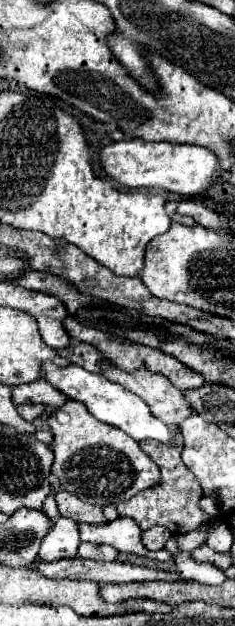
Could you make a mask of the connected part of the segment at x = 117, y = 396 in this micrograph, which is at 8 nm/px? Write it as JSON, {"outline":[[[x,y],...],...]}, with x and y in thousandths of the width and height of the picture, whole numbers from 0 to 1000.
{"outline":[[[204,580],[204,583],[187,583],[187,605],[213,609],[238,621],[255,621],[298,637],[357,644],[409,669],[519,685],[528,692],[545,692],[587,708],[638,704],[638,701],[672,704],[672,708],[698,708],[698,711],[757,708],[766,692],[732,688],[732,682],[706,679],[689,669],[664,669],[638,660],[638,650],[621,647],[621,641],[604,641],[587,631],[570,631],[536,618],[443,605],[426,596],[374,596],[357,586],[315,583],[315,580],[289,583],[289,586],[238,586],[230,580]]]}

